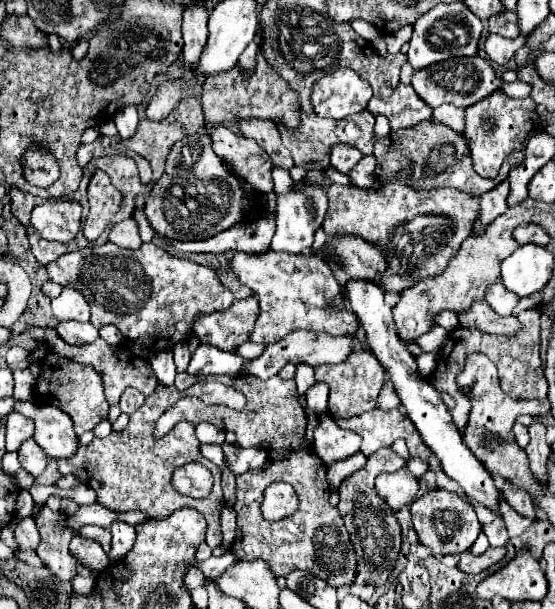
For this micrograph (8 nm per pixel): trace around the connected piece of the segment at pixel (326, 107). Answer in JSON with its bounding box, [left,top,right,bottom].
[310,69,372,119]

